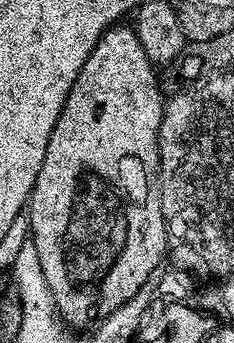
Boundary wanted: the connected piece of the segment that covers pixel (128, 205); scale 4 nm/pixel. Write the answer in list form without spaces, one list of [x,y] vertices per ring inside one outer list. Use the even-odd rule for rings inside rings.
[[[113,24],[101,36],[94,52],[82,64],[82,72],[74,80],[70,92],[66,96],[66,104],[58,116],[58,124],[54,124],[54,132],[50,132],[50,144],[46,144],[46,156],[42,160],[42,168],[38,168],[38,176],[34,180],[32,195],[28,198],[26,213],[30,227],[30,241],[38,248],[38,260],[42,264],[42,276],[46,276],[46,284],[52,293],[56,312],[69,327],[84,326],[87,322],[95,323],[126,304],[146,284],[146,280],[161,269],[160,261],[168,250],[168,229],[164,226],[164,217],[160,207],[160,187],[158,171],[160,153],[158,152],[158,136],[164,115],[165,95],[162,93],[162,82],[156,79],[157,67],[146,56],[142,44],[138,44],[135,29],[128,24]]]

